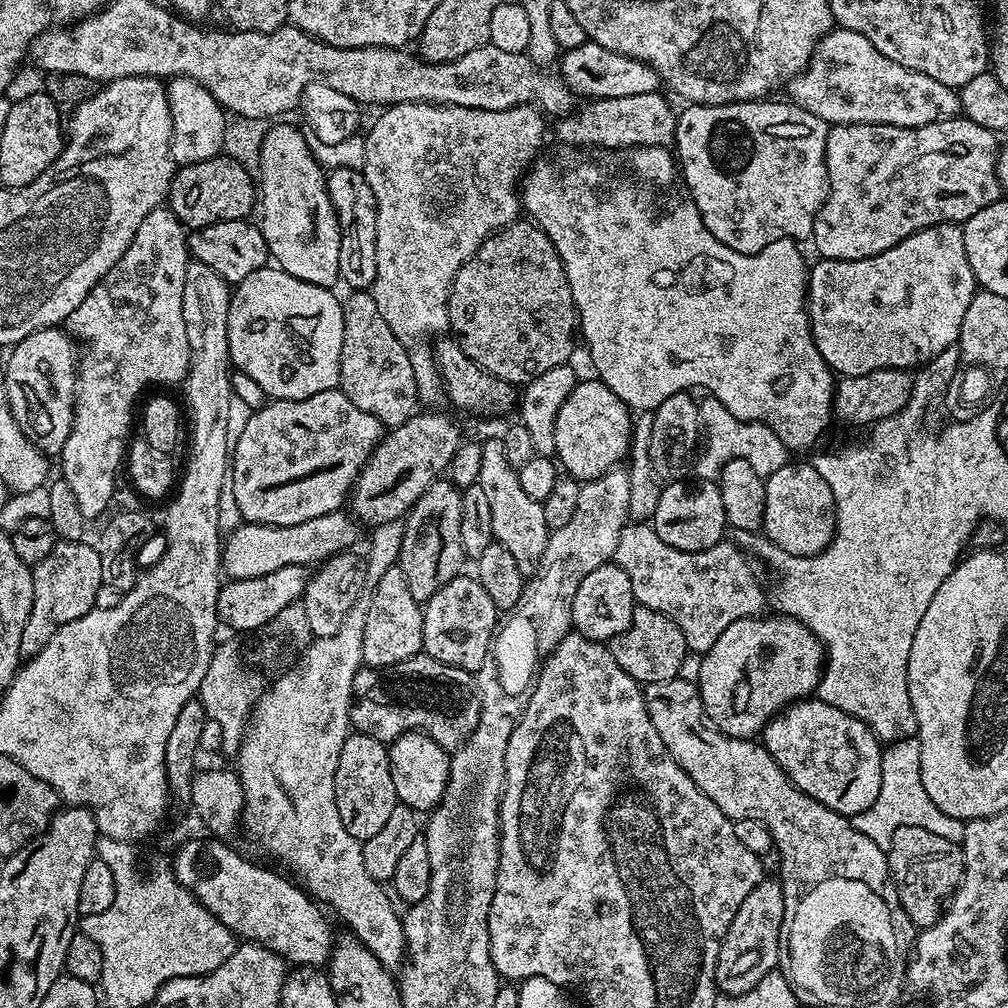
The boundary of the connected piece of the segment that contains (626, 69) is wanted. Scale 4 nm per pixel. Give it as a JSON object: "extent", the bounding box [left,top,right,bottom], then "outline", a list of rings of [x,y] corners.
{"extent":[559,42,662,100],"outline":[[[591,42],[567,49],[559,57],[559,64],[559,75],[564,77],[573,93],[584,94],[592,100],[630,98],[630,94],[650,94],[660,92],[662,88],[660,75],[646,62],[635,60],[626,54],[618,54],[614,50],[606,50]]]}

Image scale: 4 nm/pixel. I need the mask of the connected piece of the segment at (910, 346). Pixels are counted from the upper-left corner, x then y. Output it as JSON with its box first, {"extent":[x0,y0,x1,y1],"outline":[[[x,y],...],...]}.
{"extent":[808,222,978,376],"outline":[[[953,222],[951,224],[935,224],[929,228],[924,228],[920,232],[910,234],[910,238],[906,238],[902,242],[898,242],[898,246],[894,246],[890,250],[886,250],[882,254],[874,254],[870,258],[858,258],[857,260],[826,260],[823,258],[817,259],[817,264],[813,263],[810,268],[810,275],[808,278],[808,319],[812,321],[812,337],[818,346],[818,354],[822,354],[822,358],[828,363],[828,367],[832,369],[833,373],[840,376],[857,376],[858,374],[870,374],[874,370],[882,370],[883,368],[902,368],[905,370],[916,370],[916,367],[927,365],[929,362],[941,356],[943,352],[949,351],[959,341],[960,331],[962,330],[962,318],[966,318],[966,310],[970,310],[970,302],[976,297],[978,285],[974,278],[974,270],[970,270],[970,258],[966,258],[966,242],[964,241],[964,229],[959,223]]]}

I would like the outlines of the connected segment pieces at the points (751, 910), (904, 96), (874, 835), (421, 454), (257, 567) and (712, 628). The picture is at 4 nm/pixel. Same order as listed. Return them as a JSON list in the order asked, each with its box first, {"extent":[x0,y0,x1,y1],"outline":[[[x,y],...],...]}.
[{"extent":[716,879,783,996],"outline":[[[779,879],[760,880],[738,906],[734,922],[726,930],[716,959],[716,986],[725,996],[741,996],[758,986],[766,974],[781,963],[780,937],[783,926],[783,890]]]},{"extent":[790,27,961,128],"outline":[[[833,27],[820,39],[812,61],[808,67],[790,81],[791,103],[802,110],[820,116],[830,126],[833,124],[893,124],[903,128],[920,128],[923,124],[933,124],[939,120],[951,120],[961,115],[960,93],[942,82],[934,82],[921,72],[910,70],[874,50],[874,46],[862,34],[849,28]]]},{"extent":[851,738,965,849],"outline":[[[916,738],[898,740],[889,743],[881,751],[882,782],[878,790],[878,798],[866,810],[851,817],[851,822],[866,838],[870,838],[879,848],[888,849],[894,838],[894,830],[898,826],[922,826],[930,830],[930,834],[942,834],[949,838],[960,838],[964,835],[965,821],[950,818],[950,814],[942,814],[934,802],[930,802],[930,794],[926,794],[926,786],[922,786],[920,773],[920,741]]]},{"extent":[350,410,462,526],"outline":[[[444,410],[417,411],[402,426],[385,431],[350,493],[351,515],[361,525],[375,526],[400,520],[412,511],[420,495],[432,482],[445,475],[448,463],[462,443],[462,436],[459,422],[440,411]]]},{"extent":[222,510,362,580],"outline":[[[341,510],[331,512],[330,514],[322,514],[322,518],[310,518],[310,522],[298,522],[298,526],[274,526],[273,524],[249,524],[241,523],[232,531],[227,533],[226,539],[222,544],[222,572],[225,577],[233,580],[245,580],[246,578],[258,578],[262,574],[274,574],[274,570],[282,570],[282,566],[290,566],[291,564],[302,564],[305,566],[316,566],[328,559],[330,556],[336,556],[339,552],[349,551],[353,547],[352,543],[360,536],[362,531],[361,525],[347,511]]]},{"extent":[614,522,765,654],"outline":[[[632,522],[618,538],[614,562],[630,574],[637,605],[666,614],[674,621],[692,654],[708,652],[726,626],[765,611],[764,588],[752,569],[753,561],[731,542],[721,542],[701,552],[683,552],[666,546],[651,523]]]}]

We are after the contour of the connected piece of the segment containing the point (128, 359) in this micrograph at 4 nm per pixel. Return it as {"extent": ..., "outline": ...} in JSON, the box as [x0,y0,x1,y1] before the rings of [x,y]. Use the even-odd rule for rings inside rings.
{"extent":[58,206,192,522],"outline":[[[164,206],[150,210],[150,214],[142,218],[142,226],[138,226],[134,242],[130,242],[126,254],[122,254],[116,265],[93,286],[90,294],[86,294],[82,306],[68,316],[66,328],[82,345],[82,359],[76,365],[76,402],[72,406],[72,425],[66,442],[60,447],[58,463],[59,475],[70,486],[85,521],[92,522],[112,500],[116,471],[119,468],[121,471],[130,443],[128,431],[132,428],[132,407],[136,404],[136,395],[147,384],[179,385],[188,376],[192,351],[186,338],[186,322],[182,318],[182,290],[189,262],[188,236],[180,219]]]}

